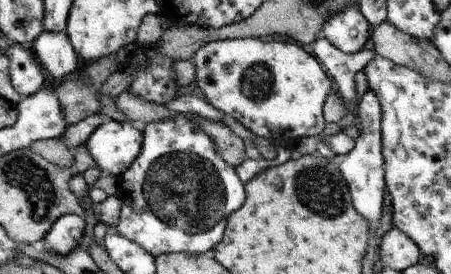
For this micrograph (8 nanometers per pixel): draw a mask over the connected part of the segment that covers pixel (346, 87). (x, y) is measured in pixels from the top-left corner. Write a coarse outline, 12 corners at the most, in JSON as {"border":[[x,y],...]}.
{"border":[[318,36],[312,52],[334,77],[343,101],[357,105],[354,76],[377,55],[348,54]]}

